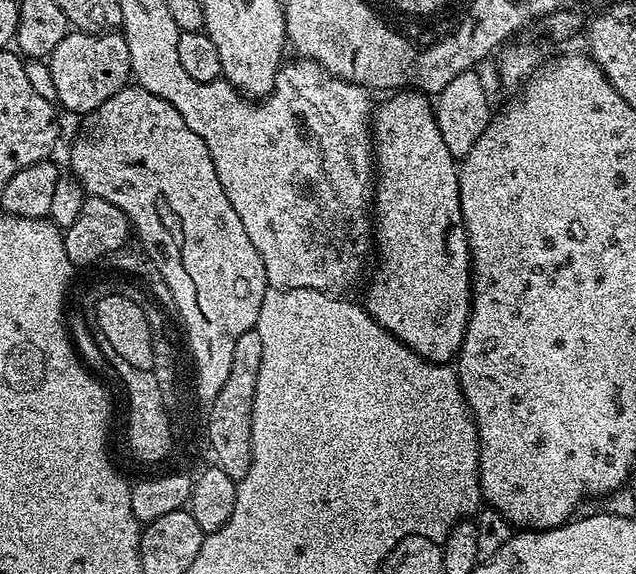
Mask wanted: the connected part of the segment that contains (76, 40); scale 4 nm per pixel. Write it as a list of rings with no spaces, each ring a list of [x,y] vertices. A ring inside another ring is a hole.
[[[68,30],[67,36],[53,49],[49,57],[51,72],[53,73],[53,86],[57,89],[59,98],[58,106],[67,111],[72,111],[76,117],[82,117],[97,109],[97,105],[105,105],[113,93],[117,93],[122,87],[128,86],[132,78],[131,62],[129,61],[129,45],[119,33],[100,33],[90,35],[87,31]]]

